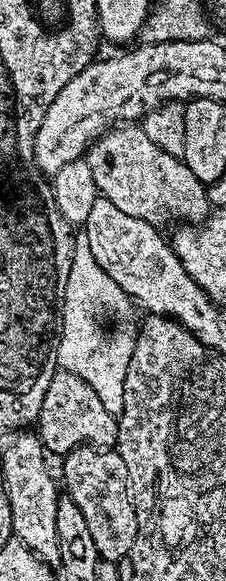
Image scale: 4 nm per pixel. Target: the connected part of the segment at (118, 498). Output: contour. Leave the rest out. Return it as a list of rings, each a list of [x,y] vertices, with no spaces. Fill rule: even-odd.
[[[80,445],[77,447],[71,448],[70,451],[66,452],[62,456],[63,459],[63,479],[61,475],[61,483],[65,486],[66,494],[71,496],[71,500],[78,505],[83,513],[85,513],[85,517],[91,523],[91,532],[93,533],[93,537],[97,542],[97,553],[99,554],[100,560],[109,562],[109,563],[119,563],[120,561],[126,560],[130,553],[130,547],[133,545],[133,541],[135,536],[137,536],[138,525],[141,522],[141,515],[134,511],[133,501],[131,500],[130,493],[130,481],[127,479],[127,471],[125,467],[125,463],[122,461],[121,456],[119,456],[118,452],[115,449],[96,449],[90,445]]]

